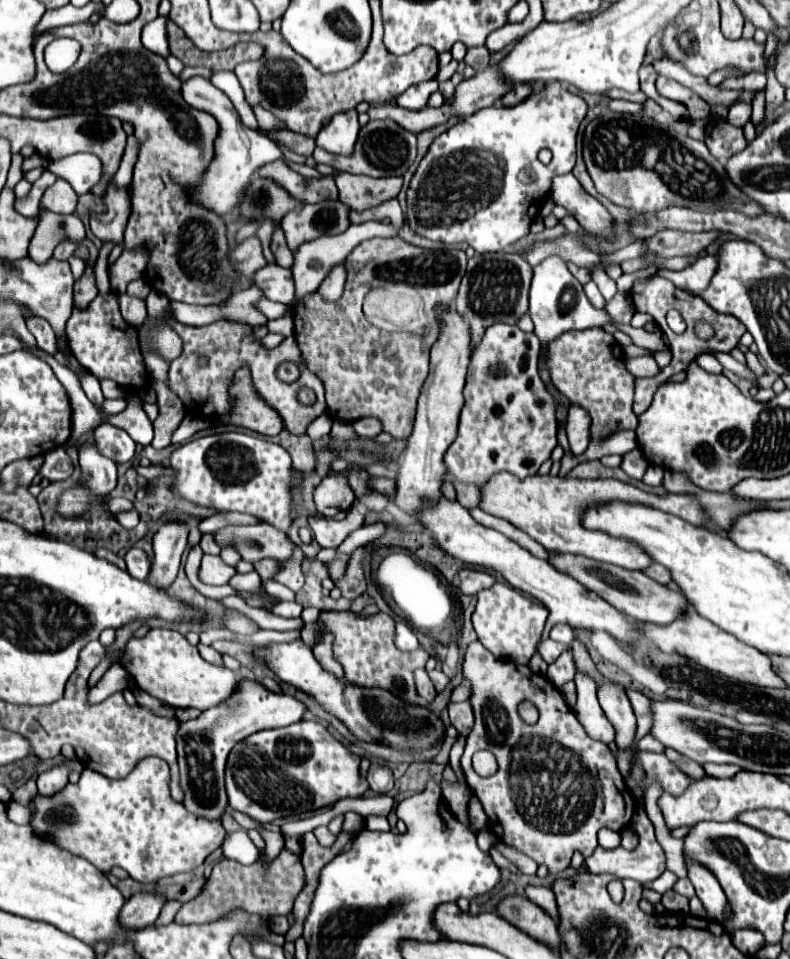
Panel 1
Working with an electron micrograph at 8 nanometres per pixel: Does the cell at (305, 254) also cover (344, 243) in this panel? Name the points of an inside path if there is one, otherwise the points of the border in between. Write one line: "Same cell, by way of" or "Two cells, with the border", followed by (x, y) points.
Same cell, by way of (324, 251)

